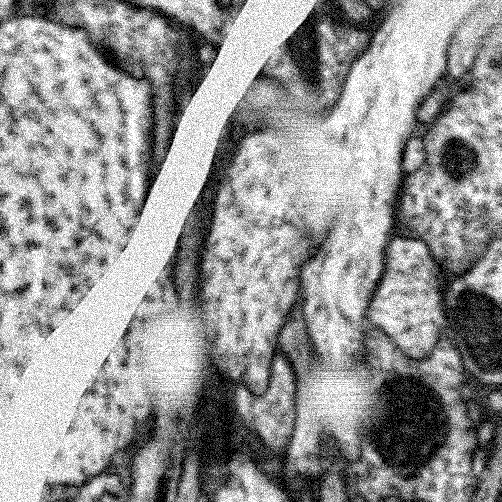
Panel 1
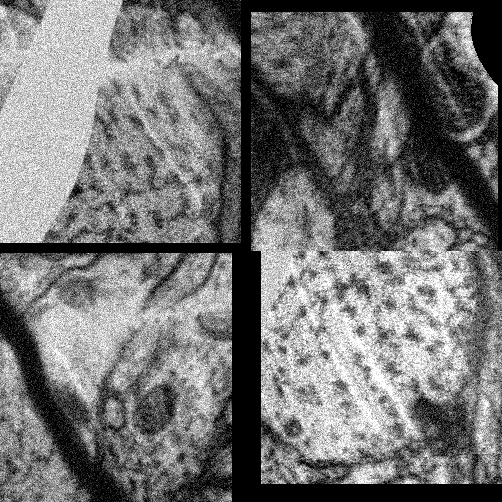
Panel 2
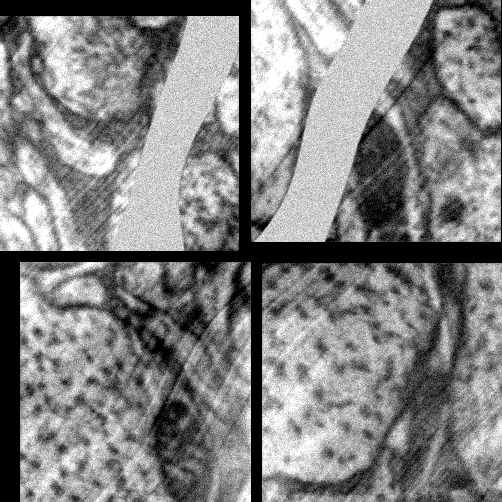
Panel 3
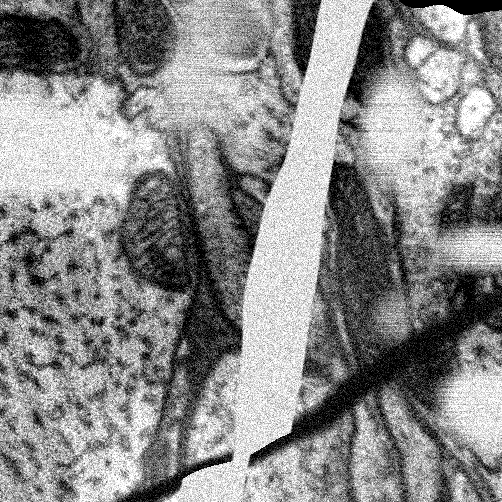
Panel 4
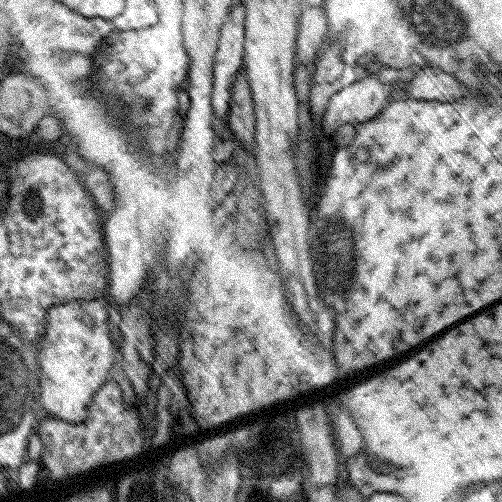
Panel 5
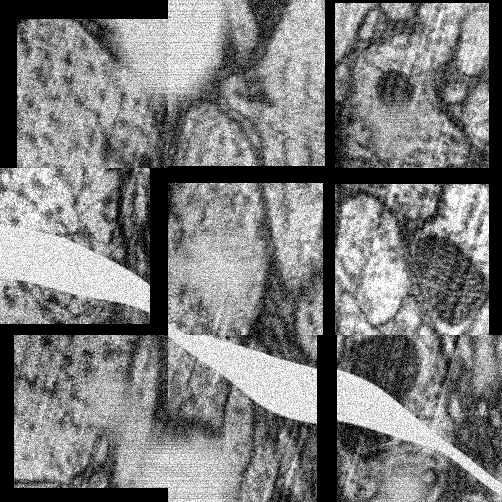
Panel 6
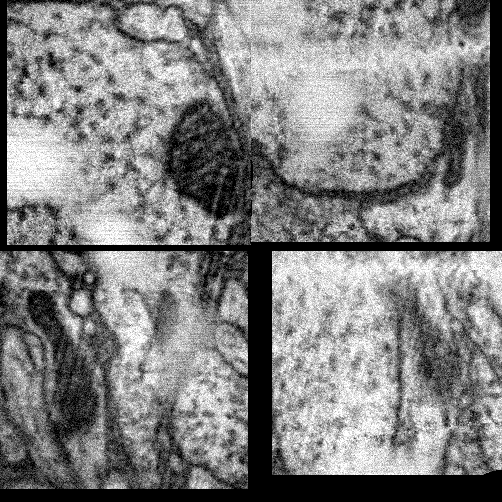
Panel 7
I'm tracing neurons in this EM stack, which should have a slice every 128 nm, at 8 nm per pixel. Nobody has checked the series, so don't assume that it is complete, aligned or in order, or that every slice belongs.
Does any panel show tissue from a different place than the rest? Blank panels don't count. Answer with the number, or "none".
none

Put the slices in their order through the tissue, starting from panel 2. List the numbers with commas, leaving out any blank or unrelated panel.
2, 1, 6, 5, 3, 7, 4

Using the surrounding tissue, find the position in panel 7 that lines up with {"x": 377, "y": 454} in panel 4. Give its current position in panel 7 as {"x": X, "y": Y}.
{"x": 418, "y": 355}

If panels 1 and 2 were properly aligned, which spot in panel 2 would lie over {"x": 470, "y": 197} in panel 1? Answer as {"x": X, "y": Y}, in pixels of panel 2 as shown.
{"x": 150, "y": 462}

